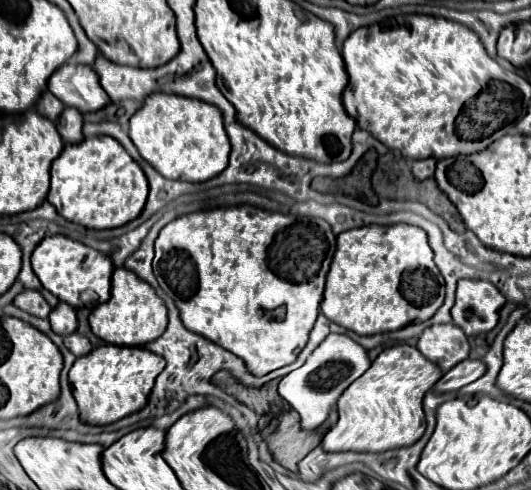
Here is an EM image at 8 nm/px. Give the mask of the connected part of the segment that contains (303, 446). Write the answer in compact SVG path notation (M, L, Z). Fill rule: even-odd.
M290 413L290 419L280 423L278 431L268 437L268 447L274 455L274 461L290 471L298 471L298 461L302 461L312 449L316 449L322 443L322 437L334 423L334 417L330 417L320 429L306 431L300 427L298 413Z

